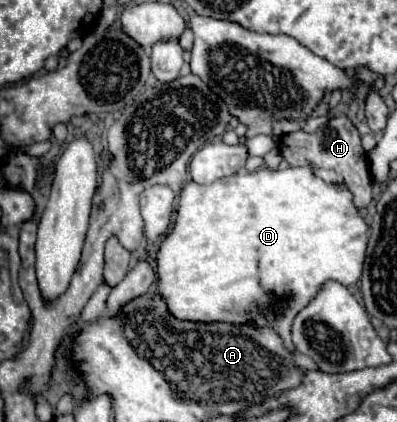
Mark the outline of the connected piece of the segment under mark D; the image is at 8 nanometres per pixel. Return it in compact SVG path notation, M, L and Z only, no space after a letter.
M302 166L302 168L284 168L284 170L256 170L256 172L238 172L232 174L228 178L220 178L212 184L196 184L194 180L186 182L186 186L180 192L178 198L178 210L176 210L176 224L174 228L164 236L158 254L156 254L156 276L158 276L158 286L156 292L158 296L162 296L162 300L168 306L168 312L178 318L178 320L188 320L188 322L228 322L228 324L236 324L236 326L244 326L244 324L252 324L256 328L270 328L274 330L282 342L284 348L294 356L296 364L300 368L306 370L316 370L316 364L296 352L292 340L290 340L290 328L294 318L298 316L300 310L304 310L314 296L320 292L320 288L328 282L340 282L342 286L352 286L358 282L360 274L362 274L362 264L364 264L364 252L366 252L366 242L368 242L368 226L366 220L362 216L362 212L356 210L356 206L352 206L352 194L348 194L348 190L344 186L330 186L326 182L322 182L320 178L316 178L310 170L310 166Z

